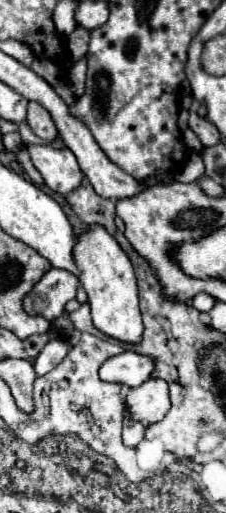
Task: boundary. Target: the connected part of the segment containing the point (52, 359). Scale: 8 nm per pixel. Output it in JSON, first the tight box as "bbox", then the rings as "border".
{"bbox":[35,339,69,375],"border":[[[51,339],[35,359],[37,375],[43,375],[51,371],[55,365],[59,365],[59,361],[63,361],[67,351],[69,351],[69,343],[65,339]]]}

